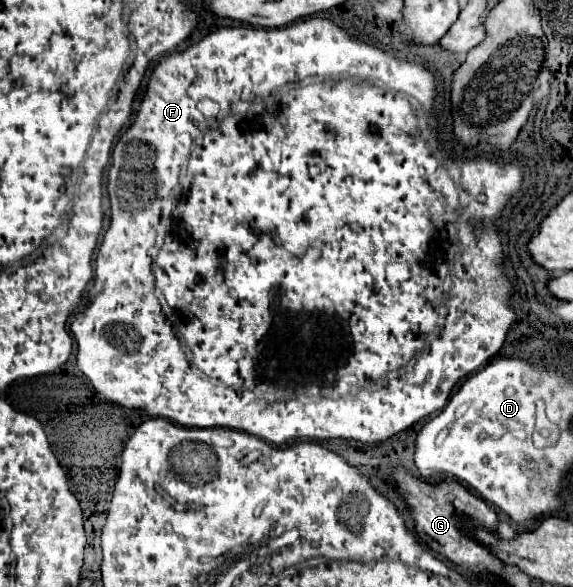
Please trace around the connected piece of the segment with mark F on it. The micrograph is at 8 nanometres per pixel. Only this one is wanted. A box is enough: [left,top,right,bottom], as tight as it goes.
[71,18,523,446]

